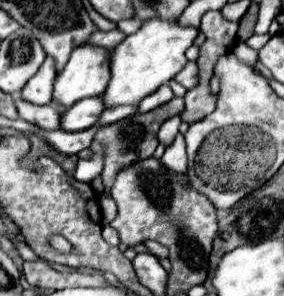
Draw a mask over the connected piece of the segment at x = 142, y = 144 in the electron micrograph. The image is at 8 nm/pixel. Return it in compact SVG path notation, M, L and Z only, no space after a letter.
M174 97L172 101L156 107L150 113L128 117L124 121L118 121L114 125L108 125L108 127L104 127L104 129L100 129L96 133L96 139L102 141L102 143L106 143L106 161L104 161L104 171L102 171L102 181L104 181L106 189L112 187L112 181L114 181L116 171L120 171L124 165L130 165L134 161L140 161L140 159L146 159L146 157L152 157L154 155L154 151L158 147L156 133L158 133L160 125L166 119L170 119L170 117L182 113L182 111L184 111L184 99L182 97Z

